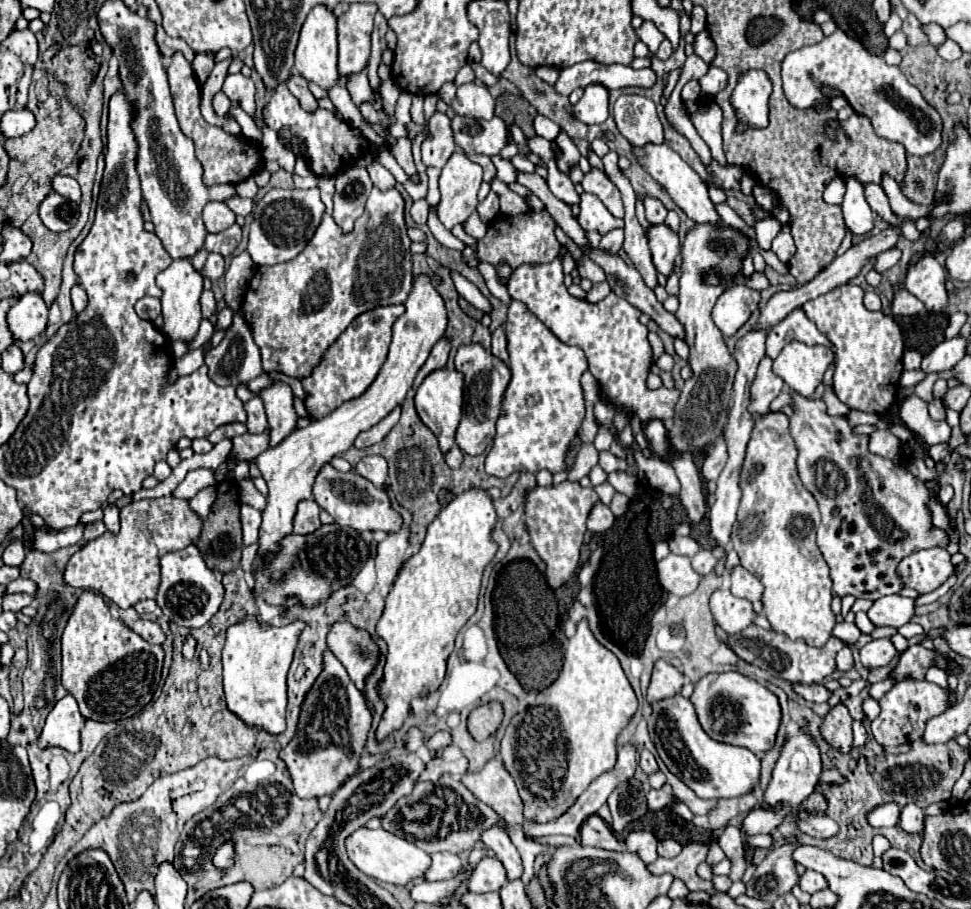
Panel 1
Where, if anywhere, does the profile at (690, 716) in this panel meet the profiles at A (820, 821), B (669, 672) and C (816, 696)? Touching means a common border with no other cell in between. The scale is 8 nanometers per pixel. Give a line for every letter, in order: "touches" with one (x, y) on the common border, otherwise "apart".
A: apart
B: touches (665, 698)
C: apart

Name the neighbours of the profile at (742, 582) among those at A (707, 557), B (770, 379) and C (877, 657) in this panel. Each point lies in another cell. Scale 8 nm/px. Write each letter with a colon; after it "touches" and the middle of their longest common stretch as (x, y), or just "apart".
A: apart
B: apart
C: apart

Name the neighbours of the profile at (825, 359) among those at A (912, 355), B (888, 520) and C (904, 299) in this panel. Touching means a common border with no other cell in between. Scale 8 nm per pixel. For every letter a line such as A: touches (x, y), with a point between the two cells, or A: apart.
A: apart
B: touches (799, 394)
C: apart

